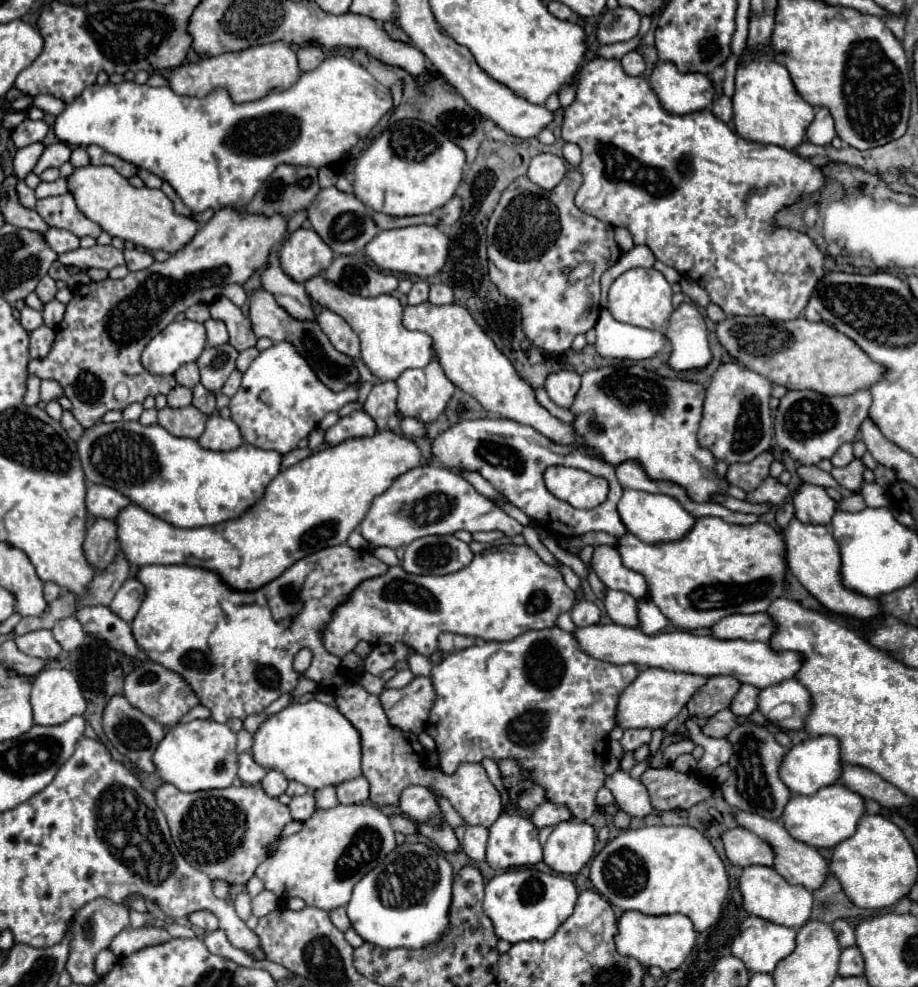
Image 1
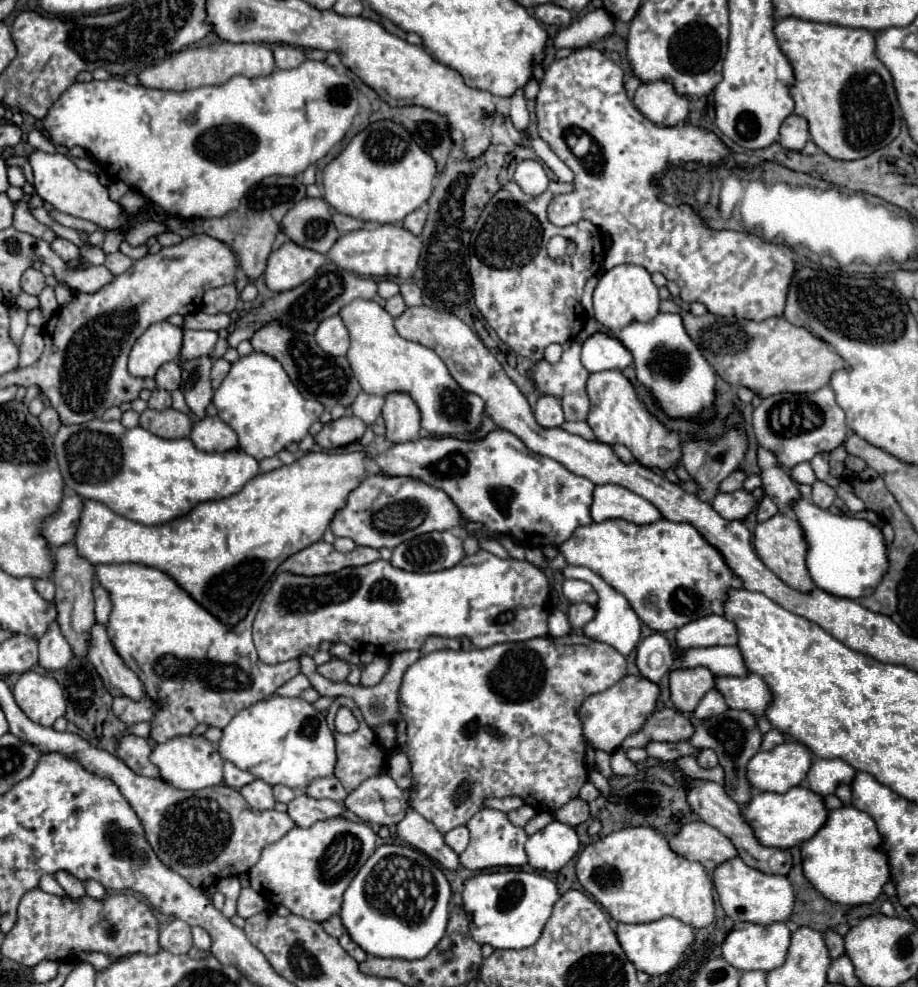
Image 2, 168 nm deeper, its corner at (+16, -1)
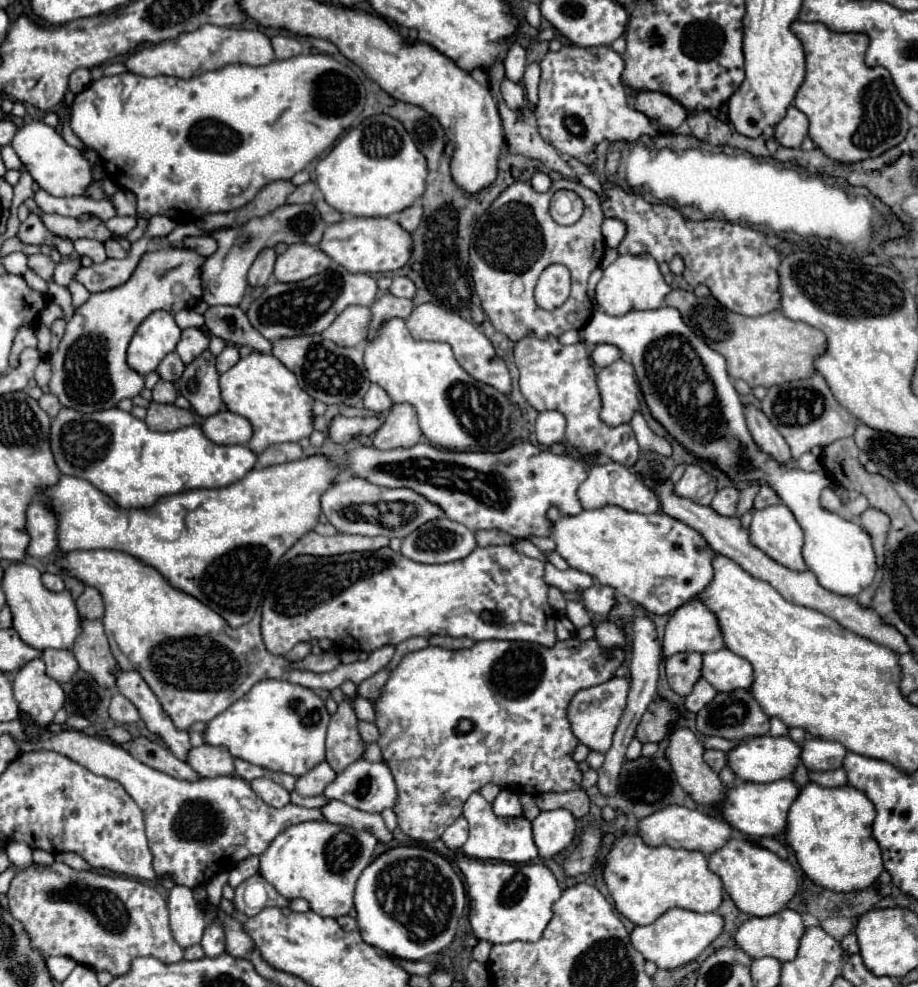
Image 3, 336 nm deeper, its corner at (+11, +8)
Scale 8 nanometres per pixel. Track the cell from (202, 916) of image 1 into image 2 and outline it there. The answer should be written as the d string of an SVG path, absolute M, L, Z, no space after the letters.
M192 927L192 935L194 935L194 947L200 951L210 951L210 935L202 929L202 927Z

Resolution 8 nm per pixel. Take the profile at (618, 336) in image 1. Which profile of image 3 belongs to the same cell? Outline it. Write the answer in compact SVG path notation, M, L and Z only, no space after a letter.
M597 344L595 350L591 352L591 358L593 358L593 364L597 368L605 368L609 364L613 364L615 360L619 360L623 356L623 352L613 346L613 344Z

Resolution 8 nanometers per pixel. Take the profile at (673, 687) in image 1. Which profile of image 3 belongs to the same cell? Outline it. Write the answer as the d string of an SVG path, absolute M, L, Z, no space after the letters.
M615 676L615 678L611 678L611 680L603 682L603 684L583 688L573 696L567 714L569 714L571 730L573 730L573 734L577 734L581 744L589 746L591 750L603 752L603 754L609 750L613 734L617 730L617 722L621 720L621 714L625 710L627 694L629 694L629 678Z

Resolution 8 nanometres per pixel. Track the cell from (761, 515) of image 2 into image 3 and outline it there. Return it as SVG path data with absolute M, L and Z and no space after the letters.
M763 482L753 506L755 506L757 510L761 510L761 508L767 508L767 506L773 506L773 504L779 504L779 502L781 502L781 498L777 496L777 492L775 492L769 484L765 484L765 482Z

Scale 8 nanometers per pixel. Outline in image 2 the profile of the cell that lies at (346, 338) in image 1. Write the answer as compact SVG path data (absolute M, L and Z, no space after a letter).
M338 315L324 319L320 327L316 329L314 339L324 351L328 351L328 355L346 355L348 345L350 345L348 329Z

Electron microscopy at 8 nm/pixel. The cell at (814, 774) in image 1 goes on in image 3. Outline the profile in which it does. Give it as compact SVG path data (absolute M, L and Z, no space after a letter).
M757 736L743 742L727 756L727 764L731 766L735 776L747 782L775 782L781 778L789 778L795 772L799 760L801 760L801 746L787 736Z

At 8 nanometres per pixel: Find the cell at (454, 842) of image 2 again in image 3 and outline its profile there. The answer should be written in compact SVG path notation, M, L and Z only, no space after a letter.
M461 816L461 818L457 818L457 820L443 832L441 840L445 842L447 848L455 850L455 848L461 848L461 846L465 844L467 832L469 832L469 824L467 824L467 820Z

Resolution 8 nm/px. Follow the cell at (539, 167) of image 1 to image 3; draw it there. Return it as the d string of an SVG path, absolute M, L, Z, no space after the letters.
M535 172L535 174L531 176L531 186L533 186L537 192L545 192L545 190L549 190L549 186L551 186L551 178L549 178L545 172Z

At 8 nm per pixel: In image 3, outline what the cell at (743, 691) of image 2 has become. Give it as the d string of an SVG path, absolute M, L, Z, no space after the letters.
M723 648L713 654L703 654L703 678L713 684L719 692L733 690L749 690L753 684L753 668L751 664Z

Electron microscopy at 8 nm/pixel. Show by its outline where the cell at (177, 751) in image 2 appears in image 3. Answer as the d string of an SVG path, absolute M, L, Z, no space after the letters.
M201 744L197 748L191 748L187 754L187 764L199 776L207 776L207 778L233 774L233 756L223 746Z

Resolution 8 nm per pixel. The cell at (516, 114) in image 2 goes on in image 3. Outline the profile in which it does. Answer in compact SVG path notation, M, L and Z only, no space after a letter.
M511 46L505 60L503 60L503 66L505 66L505 74L511 82L515 84L521 84L523 80L523 74L525 74L525 66L527 66L527 60L525 60L525 50L521 46Z

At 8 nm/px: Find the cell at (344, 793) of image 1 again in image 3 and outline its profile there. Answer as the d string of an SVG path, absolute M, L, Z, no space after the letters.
M321 762L311 772L297 778L295 792L301 796L317 796L335 780L335 776L337 774L331 770L331 766L327 762Z

